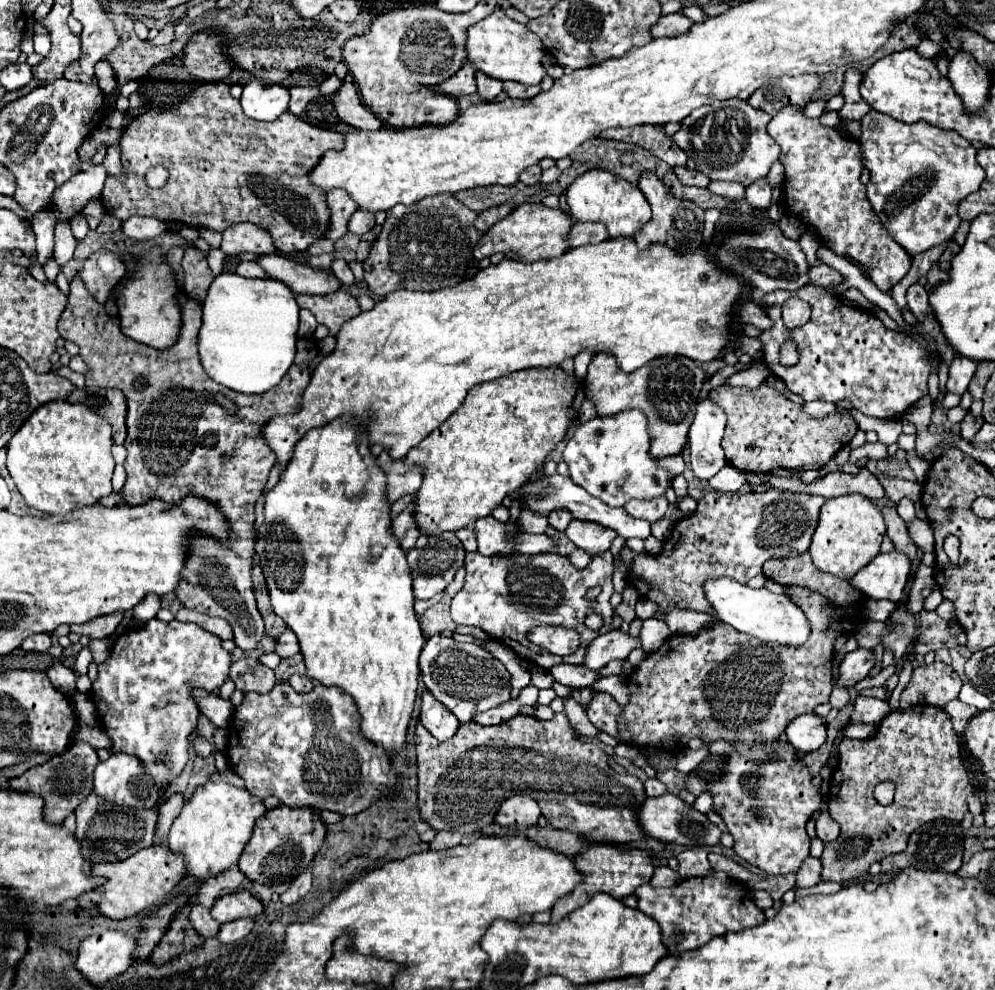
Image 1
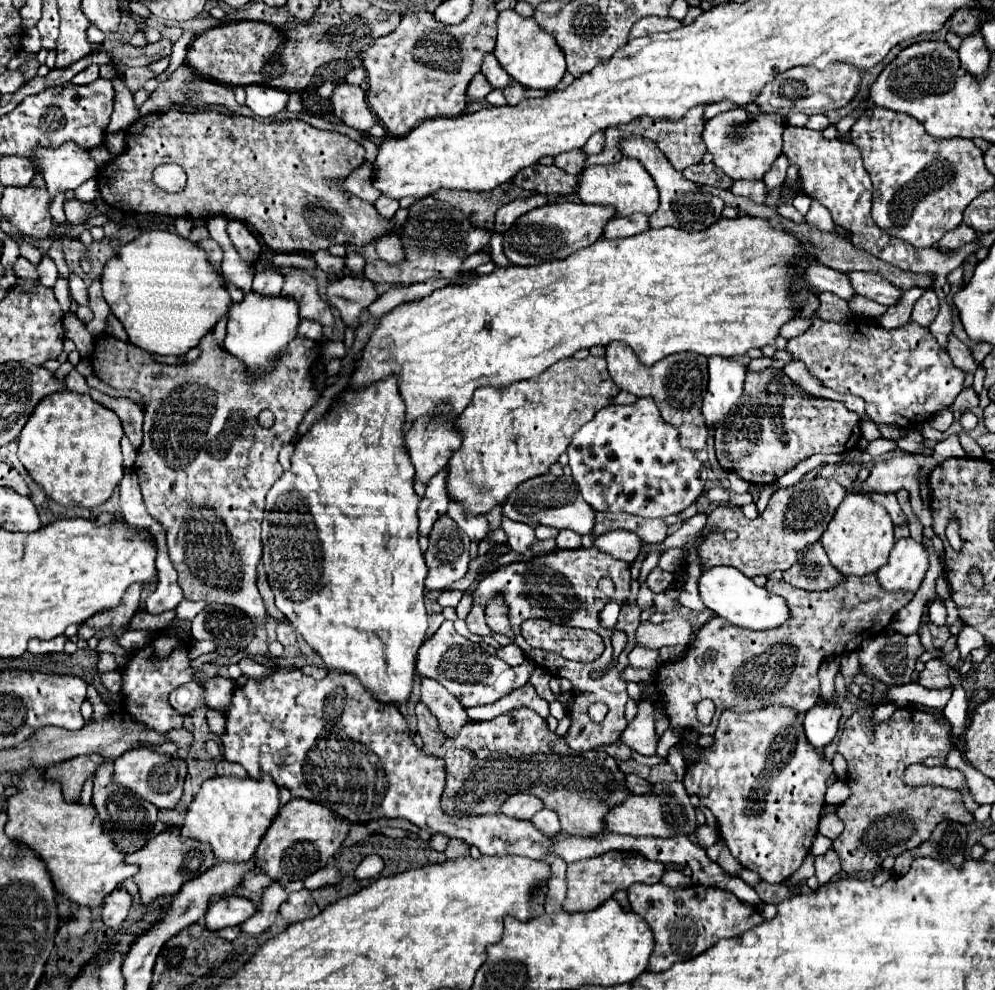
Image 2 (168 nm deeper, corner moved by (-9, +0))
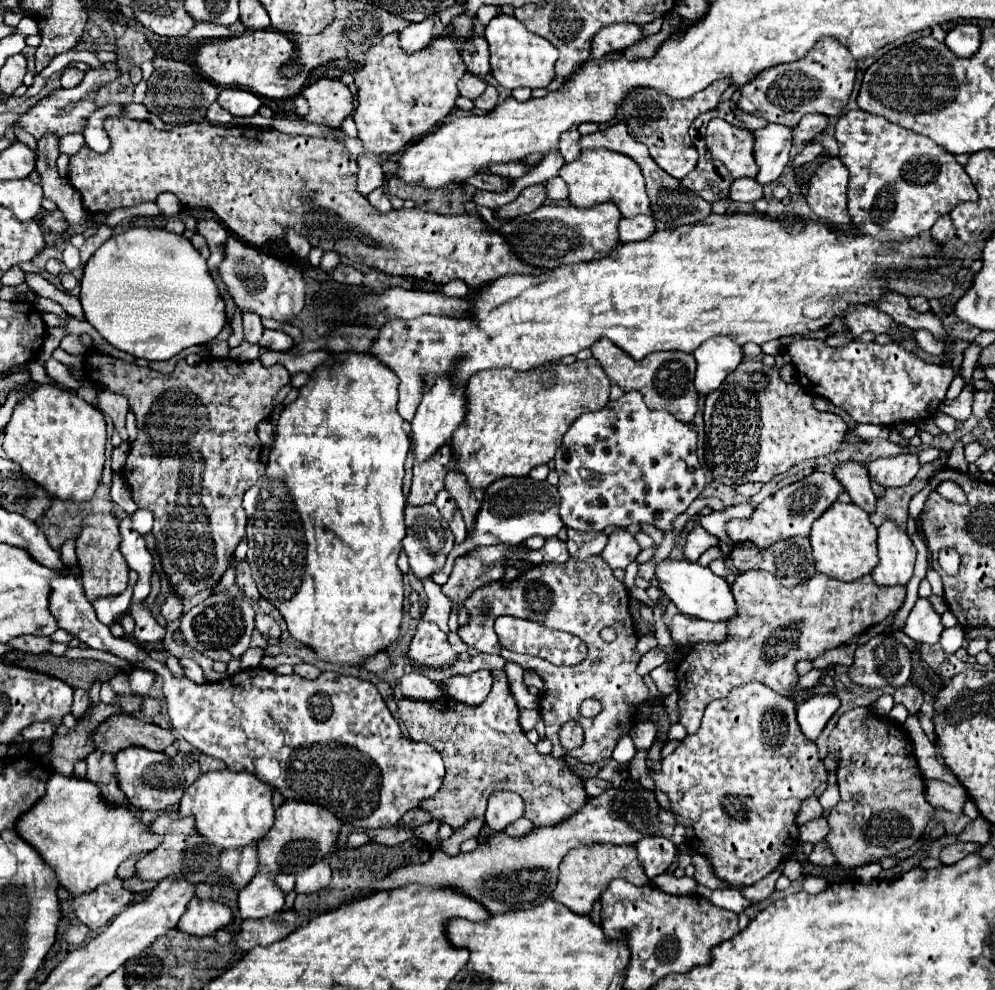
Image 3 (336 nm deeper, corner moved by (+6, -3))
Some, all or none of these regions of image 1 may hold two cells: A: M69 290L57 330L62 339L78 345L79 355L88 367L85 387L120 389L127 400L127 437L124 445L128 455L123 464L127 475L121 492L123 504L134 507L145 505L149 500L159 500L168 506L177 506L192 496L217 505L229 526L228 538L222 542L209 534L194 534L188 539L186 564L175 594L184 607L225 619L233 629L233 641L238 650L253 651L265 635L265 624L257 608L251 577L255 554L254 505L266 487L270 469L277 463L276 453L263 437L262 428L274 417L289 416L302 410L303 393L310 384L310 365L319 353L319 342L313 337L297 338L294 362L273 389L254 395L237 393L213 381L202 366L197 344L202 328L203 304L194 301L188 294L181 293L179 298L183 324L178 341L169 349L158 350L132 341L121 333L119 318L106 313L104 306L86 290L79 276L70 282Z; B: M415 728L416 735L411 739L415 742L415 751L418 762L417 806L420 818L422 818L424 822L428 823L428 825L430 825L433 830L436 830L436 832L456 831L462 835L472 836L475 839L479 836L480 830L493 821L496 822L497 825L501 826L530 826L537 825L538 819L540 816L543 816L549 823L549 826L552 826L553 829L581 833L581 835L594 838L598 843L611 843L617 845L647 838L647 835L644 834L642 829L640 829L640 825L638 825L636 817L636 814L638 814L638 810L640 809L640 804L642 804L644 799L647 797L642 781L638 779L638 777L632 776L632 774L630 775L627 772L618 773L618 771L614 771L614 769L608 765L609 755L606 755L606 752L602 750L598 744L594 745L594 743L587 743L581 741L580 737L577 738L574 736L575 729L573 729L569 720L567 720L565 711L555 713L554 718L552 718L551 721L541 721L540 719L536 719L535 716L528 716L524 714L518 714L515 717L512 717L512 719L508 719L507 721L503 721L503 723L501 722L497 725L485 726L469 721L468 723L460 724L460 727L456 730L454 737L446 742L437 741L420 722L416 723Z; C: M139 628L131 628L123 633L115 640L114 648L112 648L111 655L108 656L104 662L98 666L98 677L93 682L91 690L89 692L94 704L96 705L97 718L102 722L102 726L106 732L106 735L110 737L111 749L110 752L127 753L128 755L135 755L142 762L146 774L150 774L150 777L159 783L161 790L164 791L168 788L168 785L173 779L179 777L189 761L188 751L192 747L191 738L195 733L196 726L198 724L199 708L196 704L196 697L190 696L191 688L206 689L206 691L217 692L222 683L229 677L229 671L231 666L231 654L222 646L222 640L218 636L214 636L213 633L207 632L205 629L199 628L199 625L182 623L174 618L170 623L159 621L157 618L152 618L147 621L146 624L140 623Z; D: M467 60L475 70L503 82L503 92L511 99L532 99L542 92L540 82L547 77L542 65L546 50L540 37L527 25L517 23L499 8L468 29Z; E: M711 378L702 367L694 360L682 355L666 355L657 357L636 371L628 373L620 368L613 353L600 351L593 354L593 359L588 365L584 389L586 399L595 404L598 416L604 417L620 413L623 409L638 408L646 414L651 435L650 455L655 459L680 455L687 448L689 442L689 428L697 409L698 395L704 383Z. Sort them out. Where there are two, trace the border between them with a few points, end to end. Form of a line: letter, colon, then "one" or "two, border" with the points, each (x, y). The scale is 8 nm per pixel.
A: one
B: two, border (541, 815), (539, 806), (526, 793), (518, 793), (509, 796), (498, 807), (494, 820)
C: one
D: two, border (503, 82), (505, 80), (513, 80), (527, 85), (539, 85)
E: one

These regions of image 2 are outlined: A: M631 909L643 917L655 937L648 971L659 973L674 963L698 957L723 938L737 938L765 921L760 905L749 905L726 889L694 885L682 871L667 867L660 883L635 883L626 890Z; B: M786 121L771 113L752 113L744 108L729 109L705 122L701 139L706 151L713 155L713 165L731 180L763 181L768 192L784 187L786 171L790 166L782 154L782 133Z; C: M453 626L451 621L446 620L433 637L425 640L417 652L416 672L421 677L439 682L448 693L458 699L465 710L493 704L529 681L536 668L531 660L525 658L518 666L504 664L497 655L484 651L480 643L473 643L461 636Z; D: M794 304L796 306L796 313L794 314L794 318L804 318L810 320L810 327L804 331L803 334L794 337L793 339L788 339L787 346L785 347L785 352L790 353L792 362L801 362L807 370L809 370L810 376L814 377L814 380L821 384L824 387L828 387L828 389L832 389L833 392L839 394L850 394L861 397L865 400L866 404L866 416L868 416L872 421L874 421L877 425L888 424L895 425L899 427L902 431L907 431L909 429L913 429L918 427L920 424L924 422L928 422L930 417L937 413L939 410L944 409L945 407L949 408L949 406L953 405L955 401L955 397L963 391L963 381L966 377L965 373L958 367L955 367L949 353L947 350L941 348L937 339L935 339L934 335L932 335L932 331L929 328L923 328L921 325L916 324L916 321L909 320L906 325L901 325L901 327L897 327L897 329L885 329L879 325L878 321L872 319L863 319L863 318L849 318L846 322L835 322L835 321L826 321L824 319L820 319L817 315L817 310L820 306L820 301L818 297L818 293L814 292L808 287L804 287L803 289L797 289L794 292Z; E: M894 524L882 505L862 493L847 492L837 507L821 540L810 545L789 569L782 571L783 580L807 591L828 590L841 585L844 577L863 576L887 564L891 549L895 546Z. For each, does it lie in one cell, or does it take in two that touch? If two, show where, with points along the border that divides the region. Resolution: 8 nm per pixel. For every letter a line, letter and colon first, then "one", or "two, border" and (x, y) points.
A: two, border (660, 883), (667, 884), (672, 888), (682, 888), (691, 885)
B: two, border (781, 153), (770, 166), (762, 179)
C: one
D: one
E: two, border (820, 541), (830, 564), (844, 576)

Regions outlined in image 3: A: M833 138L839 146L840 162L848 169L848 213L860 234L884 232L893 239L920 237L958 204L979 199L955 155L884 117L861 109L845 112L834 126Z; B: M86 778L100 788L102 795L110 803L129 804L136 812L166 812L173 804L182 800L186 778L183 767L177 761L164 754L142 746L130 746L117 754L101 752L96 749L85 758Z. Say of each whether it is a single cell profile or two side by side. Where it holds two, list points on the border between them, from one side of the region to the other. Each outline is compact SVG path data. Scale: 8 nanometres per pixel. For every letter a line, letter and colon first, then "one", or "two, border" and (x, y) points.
A: one
B: two, border (115, 754), (117, 784), (128, 803)

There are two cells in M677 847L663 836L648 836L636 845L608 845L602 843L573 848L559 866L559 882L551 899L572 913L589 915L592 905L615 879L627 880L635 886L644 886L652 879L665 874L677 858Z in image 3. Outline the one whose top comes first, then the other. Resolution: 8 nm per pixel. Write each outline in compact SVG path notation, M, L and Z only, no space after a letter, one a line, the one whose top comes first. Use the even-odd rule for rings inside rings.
M648 836L636 844L637 859L644 867L646 877L649 881L665 874L677 858L677 847L672 840L663 836Z
M602 843L583 845L573 848L559 866L559 882L553 889L551 899L562 904L572 913L589 915L592 905L604 893L608 885L615 879L627 880L635 886L649 883L644 867L637 859L636 845L608 845Z

